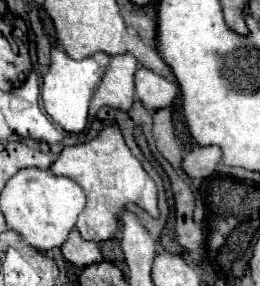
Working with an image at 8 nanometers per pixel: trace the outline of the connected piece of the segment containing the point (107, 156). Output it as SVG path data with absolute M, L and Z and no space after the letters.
M114 124L104 126L100 130L100 134L90 142L84 142L78 146L66 146L60 152L58 160L50 166L50 172L56 176L72 178L86 192L88 204L76 222L76 228L80 230L84 240L90 240L90 242L110 240L118 230L120 214L122 214L124 206L130 202L144 208L152 218L160 216L156 184L146 174L146 170L142 168L138 158L134 158L130 148L124 144L124 138L122 138L118 126L114 126Z

